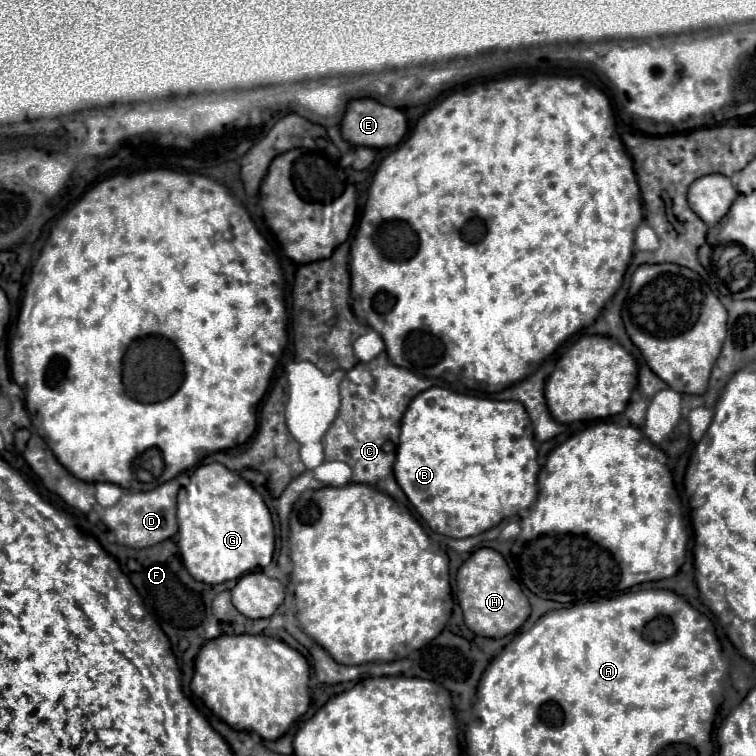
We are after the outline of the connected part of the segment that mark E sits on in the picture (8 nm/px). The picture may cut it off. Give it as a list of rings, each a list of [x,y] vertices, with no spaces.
[[[372,98],[352,100],[342,120],[342,136],[352,146],[396,146],[406,134],[406,116]]]

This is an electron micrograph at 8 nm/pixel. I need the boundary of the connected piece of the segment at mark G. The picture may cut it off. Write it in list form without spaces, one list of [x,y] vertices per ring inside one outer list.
[[[218,462],[198,466],[190,484],[178,492],[178,526],[182,562],[200,582],[222,584],[272,562],[274,524],[262,496]]]

